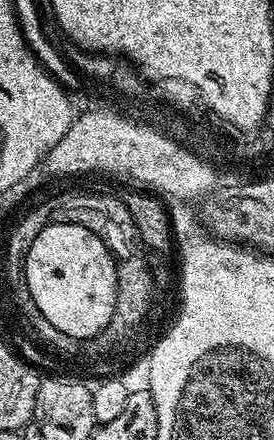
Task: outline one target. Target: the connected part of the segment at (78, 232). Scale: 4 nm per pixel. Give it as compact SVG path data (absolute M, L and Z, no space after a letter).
M50 222L39 228L25 258L28 290L31 291L31 298L40 312L56 330L81 342L97 338L108 326L116 306L117 272L115 257L111 256L104 242L96 238L92 230L84 230L84 226L75 224Z

